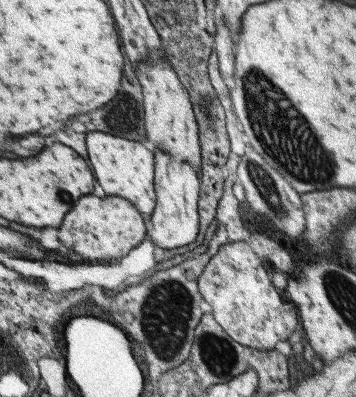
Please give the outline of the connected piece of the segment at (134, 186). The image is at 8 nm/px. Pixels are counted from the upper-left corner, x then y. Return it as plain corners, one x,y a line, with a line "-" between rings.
91,132
87,136
87,148
91,154
93,172
96,172
99,185
108,195
122,196
145,214
153,214
157,208
156,192
156,153
141,141
127,140
107,132

